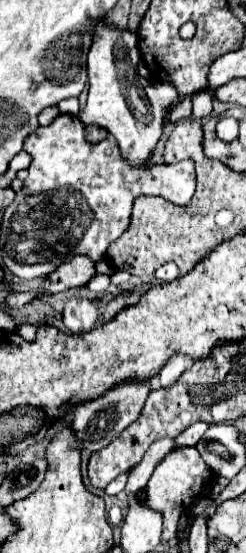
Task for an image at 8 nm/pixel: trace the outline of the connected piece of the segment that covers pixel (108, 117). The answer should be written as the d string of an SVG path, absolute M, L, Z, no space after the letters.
M108 23L96 27L94 43L88 53L88 101L78 117L84 125L96 123L108 129L108 133L118 141L122 159L126 159L130 167L148 167L152 151L162 137L162 129L168 123L168 113L172 105L178 103L180 95L172 83L140 77L136 65L130 61L130 47L138 47L132 31L118 31Z

